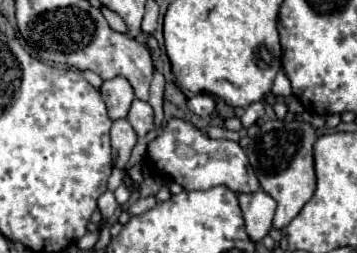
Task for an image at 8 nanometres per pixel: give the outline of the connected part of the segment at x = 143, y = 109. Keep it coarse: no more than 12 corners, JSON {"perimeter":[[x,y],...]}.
{"perimeter":[[135,99],[127,119],[139,137],[153,129],[153,109]]}

